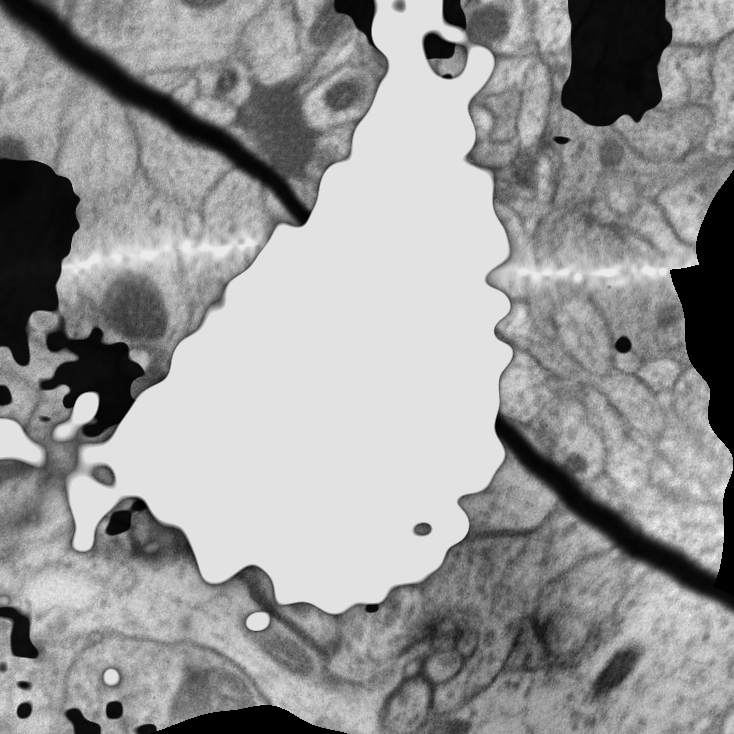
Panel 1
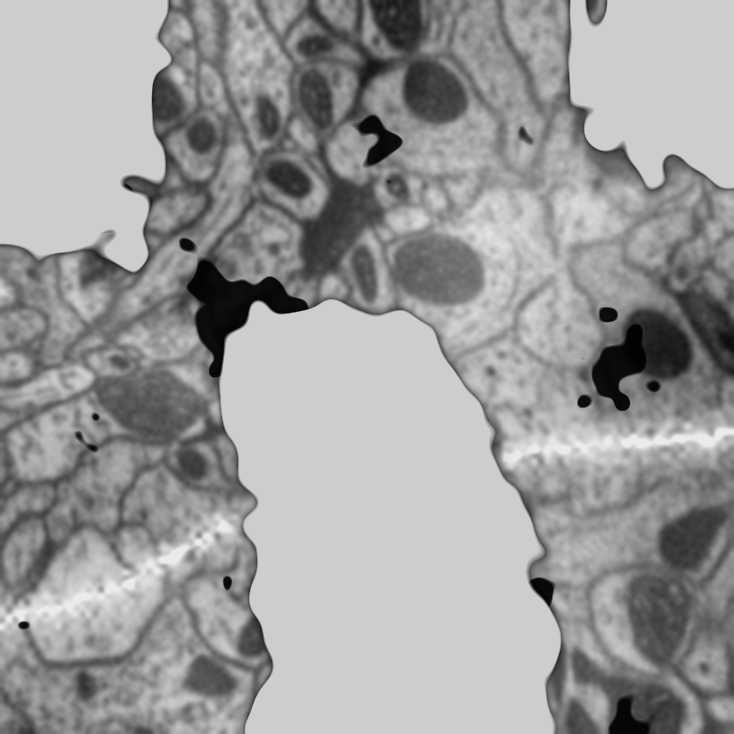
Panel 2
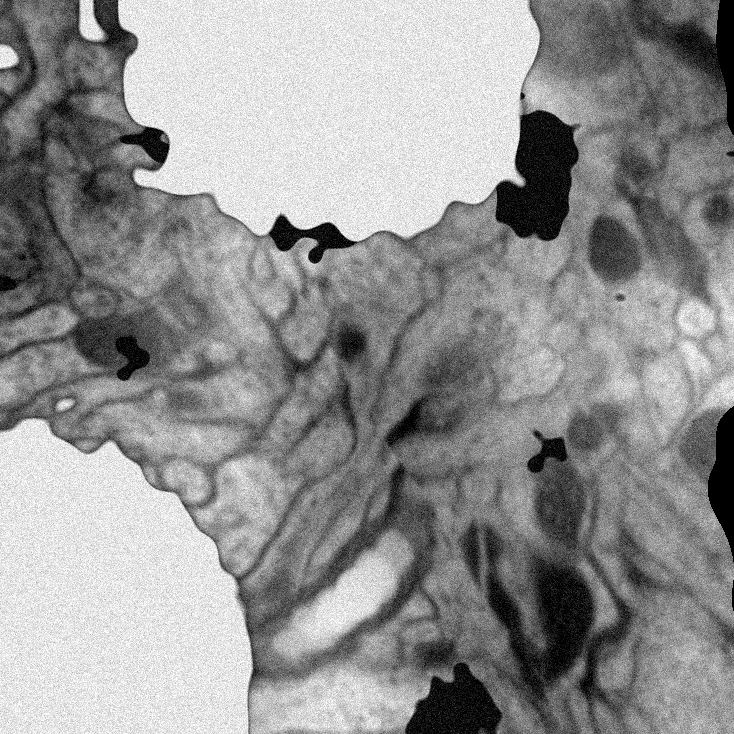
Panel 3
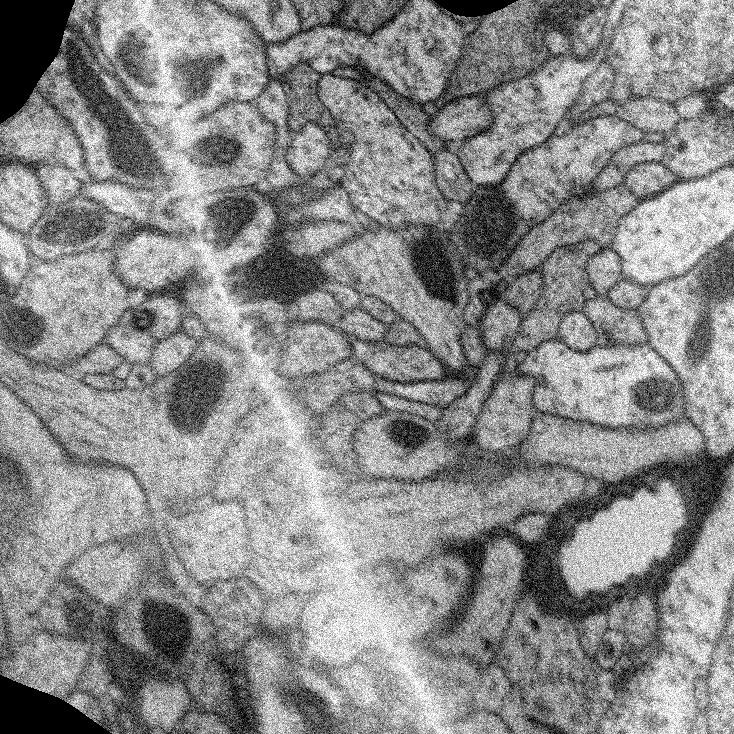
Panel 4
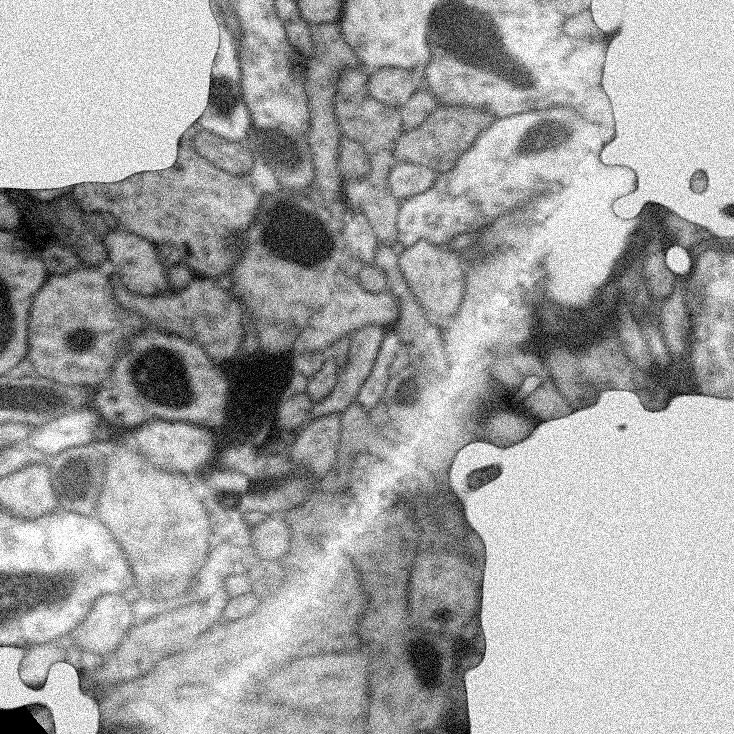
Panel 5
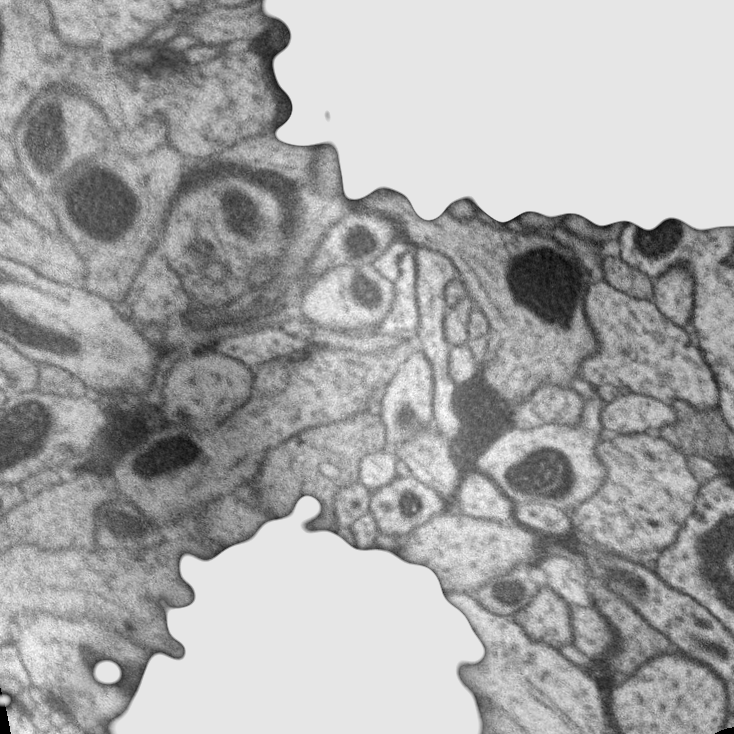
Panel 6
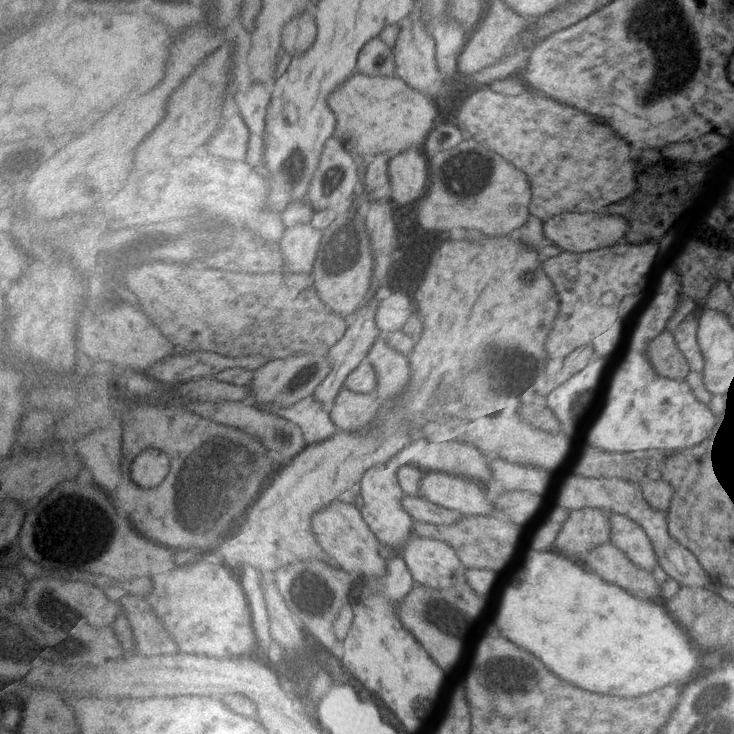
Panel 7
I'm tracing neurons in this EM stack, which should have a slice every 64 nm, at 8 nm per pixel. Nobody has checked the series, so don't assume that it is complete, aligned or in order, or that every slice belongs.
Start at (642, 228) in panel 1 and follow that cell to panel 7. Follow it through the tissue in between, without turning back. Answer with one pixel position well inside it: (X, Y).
(730, 358)

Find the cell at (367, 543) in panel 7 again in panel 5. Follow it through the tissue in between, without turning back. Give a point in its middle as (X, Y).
(435, 276)

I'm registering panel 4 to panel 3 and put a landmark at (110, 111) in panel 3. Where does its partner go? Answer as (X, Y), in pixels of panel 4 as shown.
(272, 119)

